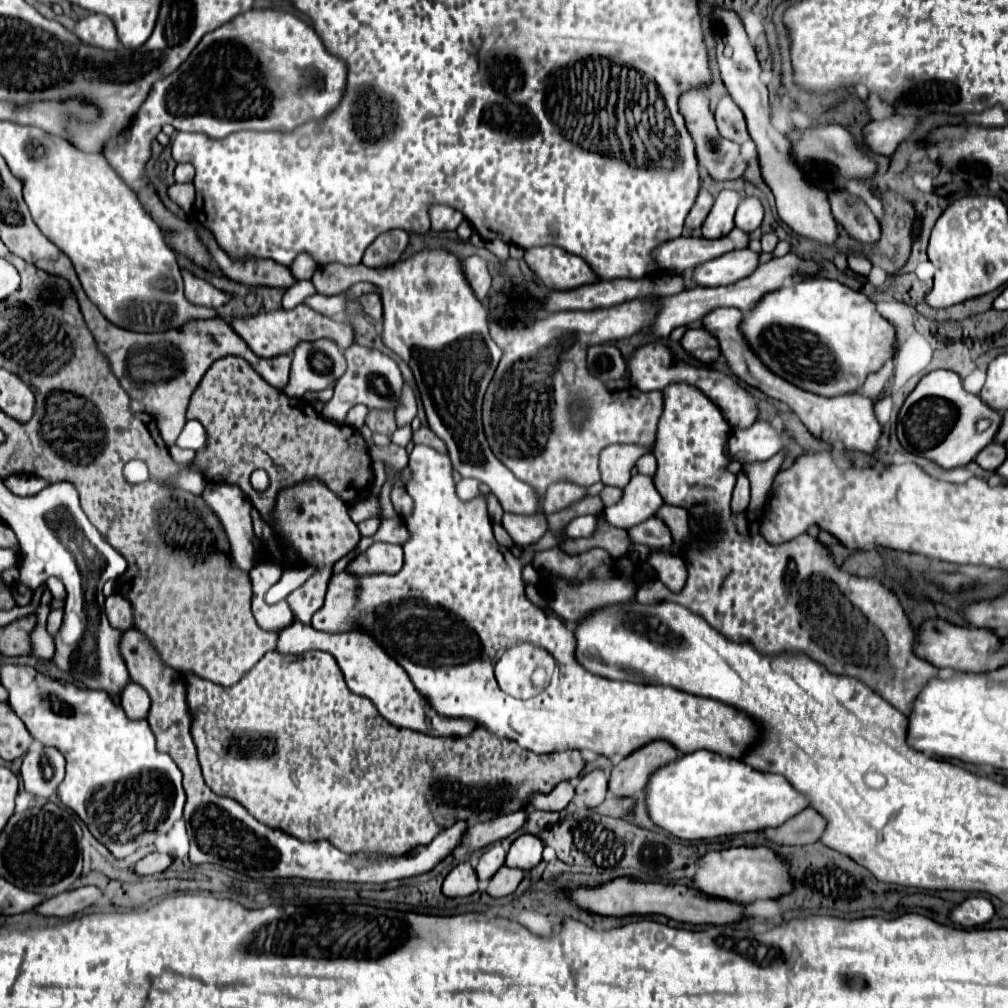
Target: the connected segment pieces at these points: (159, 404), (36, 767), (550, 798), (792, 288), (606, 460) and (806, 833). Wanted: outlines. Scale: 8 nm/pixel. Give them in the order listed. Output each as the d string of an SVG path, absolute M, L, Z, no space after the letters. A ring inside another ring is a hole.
M73 281L71 285L77 295L79 309L87 321L87 327L91 329L99 351L109 361L111 371L117 377L119 385L125 389L129 397L141 401L147 413L155 415L157 429L169 447L175 445L175 439L179 437L187 421L185 411L187 411L191 393L195 391L195 387L199 385L199 381L203 379L211 363L217 361L221 355L235 355L245 359L275 389L283 391L285 385L289 383L291 357L261 361L261 357L255 357L255 353L251 353L247 343L243 343L243 339L219 317L195 319L179 329L169 329L163 333L135 333L109 323L101 315L101 311L87 299L79 281Z
M33 741L21 765L21 779L25 789L37 797L49 799L57 793L57 787L63 781L63 777L65 777L63 755L57 749L51 749ZM47 773L49 773L49 779L45 779Z
M559 783L549 795L541 795L541 793L533 795L531 807L543 809L543 811L561 811L571 803L573 793L575 793L575 789L571 783Z
M809 277L765 295L755 305L755 309L745 313L741 331L747 337L751 349L759 355L759 359L763 359L763 363L775 375L787 379L799 389L823 397L855 393L865 383L865 377L869 373L879 371L889 359L893 359L897 349L895 327L877 311L875 303L869 297L841 285L839 281L831 281L823 277L815 277L815 279Z
M611 445L603 449L601 455L601 481L605 485L613 485L623 489L631 479L631 469L635 467L635 461L645 455L647 449L637 445Z
M807 807L793 819L785 821L781 827L765 829L763 835L771 841L777 841L781 845L809 845L817 843L827 827L827 821L821 813Z

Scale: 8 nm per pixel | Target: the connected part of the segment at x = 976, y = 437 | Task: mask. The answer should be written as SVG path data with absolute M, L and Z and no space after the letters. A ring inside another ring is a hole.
M939 369L925 375L909 393L899 411L899 423L905 431L903 445L909 453L931 459L943 469L953 469L973 461L977 453L993 441L1001 425L1001 417L991 407L987 407L977 395L967 393L957 373ZM979 419L991 421L991 425L981 433L977 431Z

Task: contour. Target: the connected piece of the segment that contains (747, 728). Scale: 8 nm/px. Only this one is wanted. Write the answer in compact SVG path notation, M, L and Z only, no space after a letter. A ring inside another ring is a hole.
M415 445L413 451L409 453L409 469L411 469L411 477L407 481L407 493L413 497L415 501L415 511L413 515L409 515L405 519L405 525L411 533L411 539L403 545L405 549L405 565L403 569L397 573L397 575L369 575L369 577L351 577L349 573L341 571L339 575L333 575L331 577L331 583L329 583L329 589L327 589L327 595L325 595L325 605L313 615L311 619L311 627L317 629L317 631L327 631L327 633L341 633L341 631L349 631L353 627L357 629L363 629L367 633L371 633L381 645L383 649L409 673L413 685L423 693L423 697L431 703L431 707L437 709L437 713L441 715L447 715L447 717L471 717L475 723L479 725L485 725L489 731L497 733L499 737L507 737L511 741L517 741L523 749L529 749L529 751L535 751L535 753L555 753L555 751L569 751L569 749L589 749L589 751L595 751L599 755L605 755L605 757L613 757L613 755L621 755L621 757L629 757L633 749L641 749L643 745L647 745L649 741L669 741L681 755L687 755L687 753L693 753L693 751L699 751L699 749L707 749L707 751L713 751L713 753L719 753L719 755L725 755L725 757L743 757L747 753L747 749L751 749L751 745L755 745L755 741L759 741L759 733L761 729L755 725L755 721L749 717L749 715L743 715L743 711L735 711L735 707L729 707L729 705L723 705L721 701L715 701L715 699L701 699L697 695L689 695L689 693L683 693L683 691L677 691L677 689L669 689L669 687L661 687L661 685L637 685L637 683L627 683L627 681L613 681L613 679L605 679L605 677L599 677L599 675L593 675L589 673L577 659L575 659L575 635L573 631L563 625L561 619L555 619L555 617L547 617L539 607L535 607L527 597L525 597L525 585L523 585L522 571L523 567L527 563L531 563L533 555L537 551L541 551L539 547L525 547L521 557L515 557L510 549L497 545L495 537L493 537L493 523L489 519L489 513L487 513L487 499L485 495L477 495L475 499L471 501L461 501L455 493L455 481L453 481L453 467L451 467L451 461L447 455L431 449L431 447L421 447L421 445ZM515 643L533 643L535 650L546 650L555 657L556 667L553 673L553 679L550 677L551 674L547 673L547 668L552 667L554 661L552 656L538 659L538 668L531 673L531 685L537 689L537 697L529 699L529 701L521 701L521 699L515 699L507 693L503 693L495 681L495 675L493 675L493 667L495 667L495 661L501 657L501 653L509 647L513 647Z

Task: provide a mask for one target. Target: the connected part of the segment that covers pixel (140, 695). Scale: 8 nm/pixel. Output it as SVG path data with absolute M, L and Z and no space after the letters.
M129 683L127 689L121 695L121 707L127 713L129 719L139 721L139 719L147 719L149 707L151 707L151 699L147 695L147 691L135 683Z

